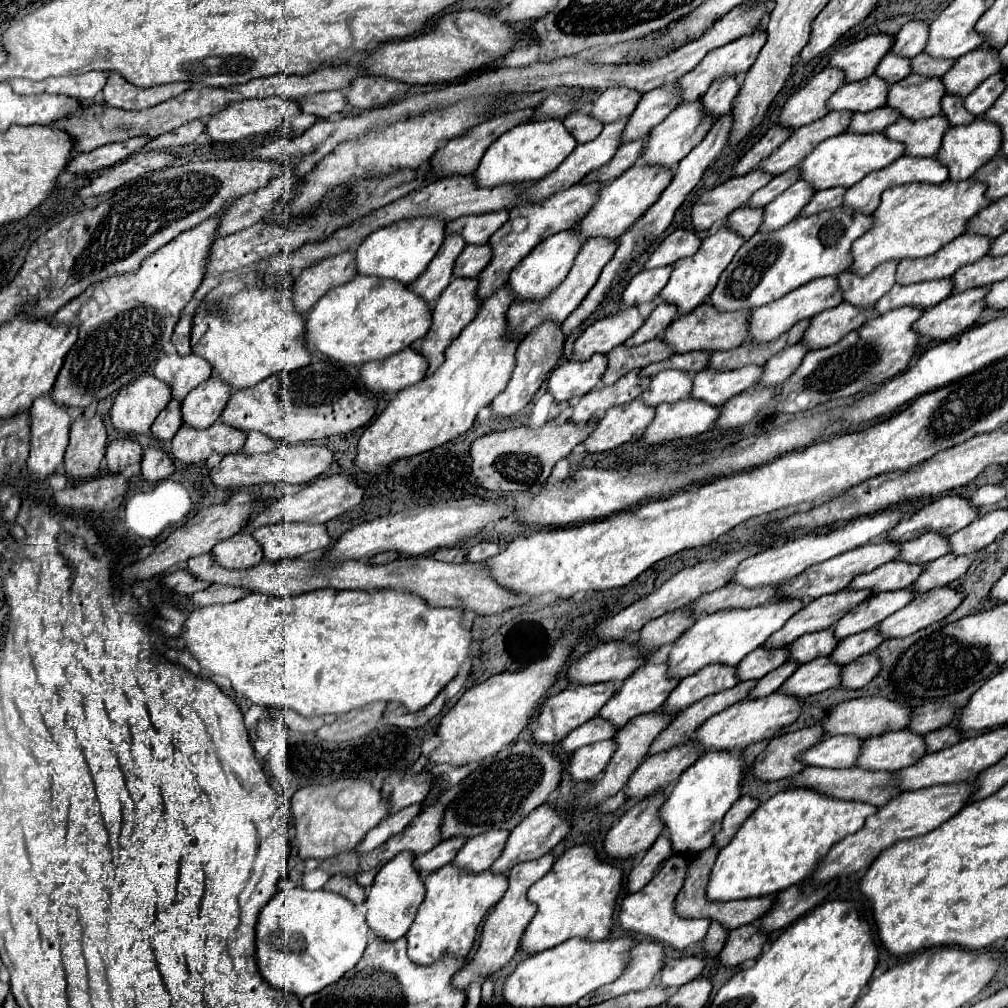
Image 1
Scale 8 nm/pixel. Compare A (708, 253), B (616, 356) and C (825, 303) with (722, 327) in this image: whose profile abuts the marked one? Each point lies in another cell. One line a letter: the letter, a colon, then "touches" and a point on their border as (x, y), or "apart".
A: touches (694, 309)
B: touches (667, 345)
C: touches (747, 326)

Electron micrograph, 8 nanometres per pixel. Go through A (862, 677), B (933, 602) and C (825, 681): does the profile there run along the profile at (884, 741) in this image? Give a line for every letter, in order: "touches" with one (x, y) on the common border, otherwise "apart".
A: apart
B: apart
C: apart

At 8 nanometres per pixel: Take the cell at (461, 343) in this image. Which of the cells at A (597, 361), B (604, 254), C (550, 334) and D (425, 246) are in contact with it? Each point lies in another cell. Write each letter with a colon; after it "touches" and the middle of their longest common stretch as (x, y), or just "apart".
A: apart
B: touches (506, 324)
C: touches (510, 374)
D: apart

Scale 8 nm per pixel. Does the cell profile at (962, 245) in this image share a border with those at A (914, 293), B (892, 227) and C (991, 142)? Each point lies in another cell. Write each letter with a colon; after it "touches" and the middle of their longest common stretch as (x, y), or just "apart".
A: touches (922, 282)
B: touches (934, 252)
C: apart

